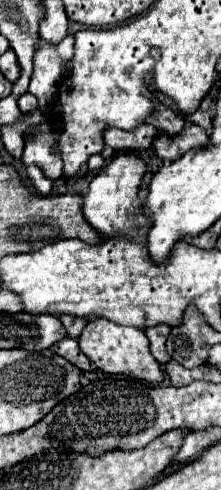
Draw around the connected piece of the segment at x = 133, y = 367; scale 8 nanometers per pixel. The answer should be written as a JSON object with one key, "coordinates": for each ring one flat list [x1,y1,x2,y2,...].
{"coordinates":[[93,319,83,327,83,331,79,335,79,347,105,373,129,375,129,377,149,381,153,385,159,385,163,381,161,365,149,353,149,341,141,329,121,327,107,319]]}

